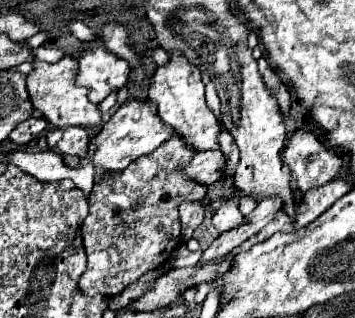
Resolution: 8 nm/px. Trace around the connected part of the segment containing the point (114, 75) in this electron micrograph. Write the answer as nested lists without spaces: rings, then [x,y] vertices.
[[[93,44],[77,54],[77,86],[89,88],[91,102],[101,102],[111,90],[123,88],[129,76],[129,64],[105,50],[101,44]]]

